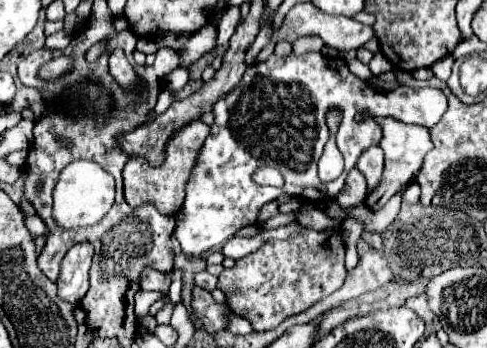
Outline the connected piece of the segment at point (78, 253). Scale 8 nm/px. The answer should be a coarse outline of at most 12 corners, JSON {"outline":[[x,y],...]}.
{"outline":[[93,248],[67,250],[57,278],[59,298],[77,304],[89,290]]}

